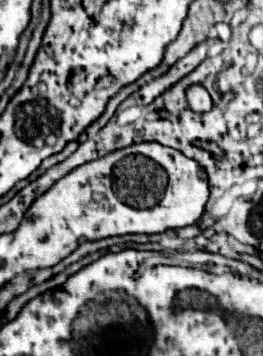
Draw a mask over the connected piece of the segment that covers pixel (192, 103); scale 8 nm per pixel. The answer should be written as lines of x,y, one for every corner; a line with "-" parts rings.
191,86
187,90
187,102
189,102
189,108
197,114
209,112
213,108
213,100
203,86

